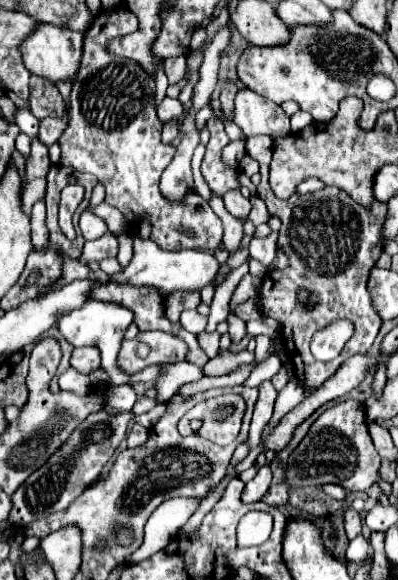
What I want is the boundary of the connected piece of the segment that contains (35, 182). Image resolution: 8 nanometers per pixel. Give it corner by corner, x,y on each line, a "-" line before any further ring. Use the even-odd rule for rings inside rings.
26,178
26,188
24,188
24,194
22,194
22,210
28,214
32,214
32,206
36,200
42,200
46,196
46,178

